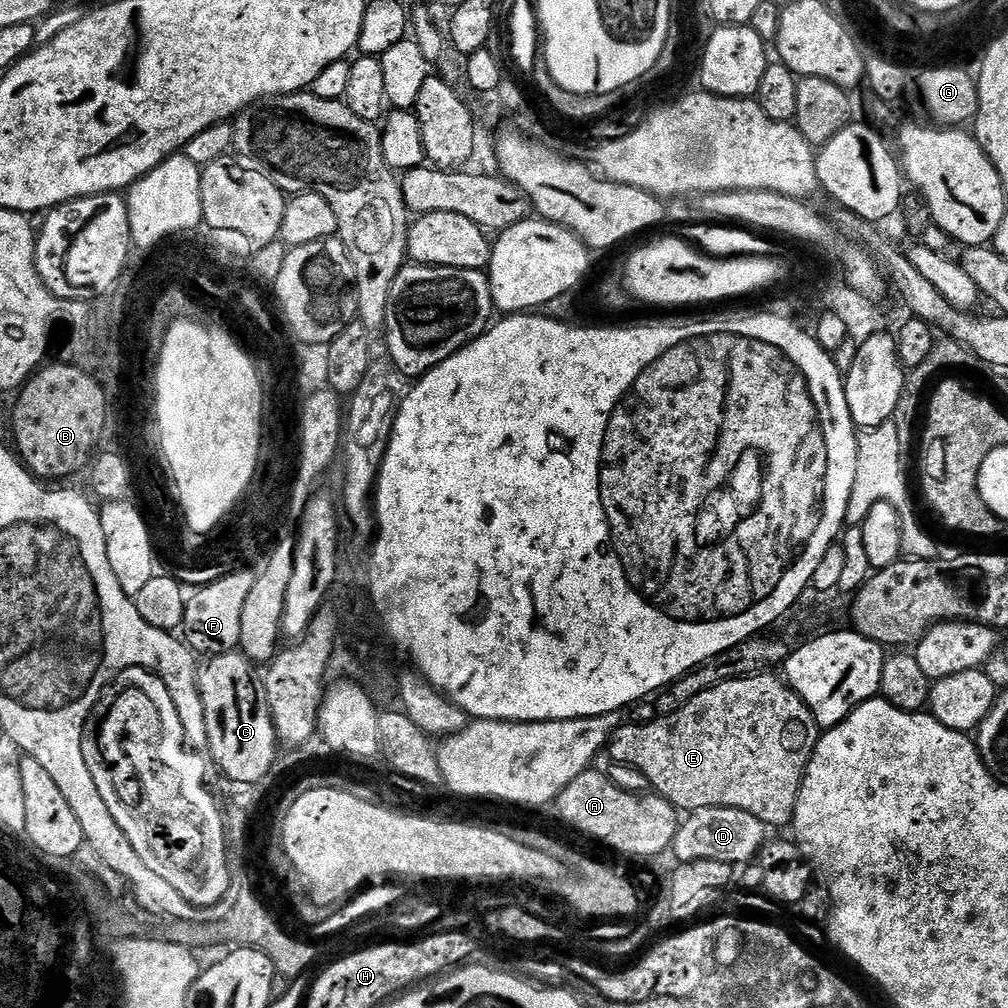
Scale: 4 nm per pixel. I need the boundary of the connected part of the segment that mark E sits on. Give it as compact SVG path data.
M753 674L744 676L740 680L727 680L698 694L698 698L690 698L690 702L686 702L686 706L682 706L682 710L669 716L657 715L656 720L649 724L625 722L617 728L612 739L608 741L606 756L609 756L609 761L612 764L634 766L634 770L642 770L642 774L646 774L648 779L649 789L664 800L669 800L681 813L691 814L703 808L733 808L742 810L746 814L754 814L754 818L758 818L769 829L787 829L794 818L794 810L798 806L798 794L802 790L804 775L816 749L816 744L821 738L822 729L816 723L816 715L808 709L804 699L794 689L788 687L779 675L777 675L778 677L772 675L776 674Z

